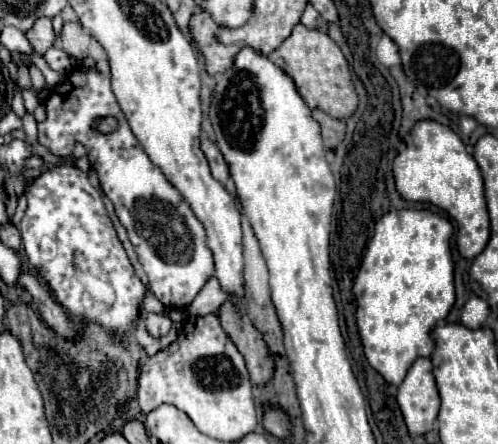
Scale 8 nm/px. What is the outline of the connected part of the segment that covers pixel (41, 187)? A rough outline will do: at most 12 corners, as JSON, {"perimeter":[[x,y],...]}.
{"perimeter":[[77,167],[35,179],[29,263],[77,317],[125,335],[145,287]]}

